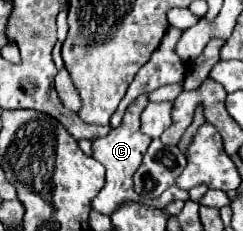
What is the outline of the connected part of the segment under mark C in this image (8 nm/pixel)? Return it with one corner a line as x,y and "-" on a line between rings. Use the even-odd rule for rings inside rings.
146,93
140,95
140,97
136,97
136,99
128,105
120,127
112,129
106,137
100,137
100,139
92,141
92,157
106,167
106,185
102,187
102,191
100,191
100,193
94,197
94,201
92,201
92,209
98,211
98,213
110,215
110,213
112,213
118,205
122,205
124,201
144,203
151,207
166,207
168,203
172,203
172,201
176,201
176,199
182,199
184,202
188,201
188,193
180,189
177,185
169,187
160,197
151,200
138,197
136,191
132,189
132,175
134,175
136,169
140,167
142,157
144,157
144,153
146,153
146,149
148,149
148,145
150,145
150,141
152,141
148,135
144,135
144,133
140,131
140,113
144,111
146,105
148,105
148,95
146,95

